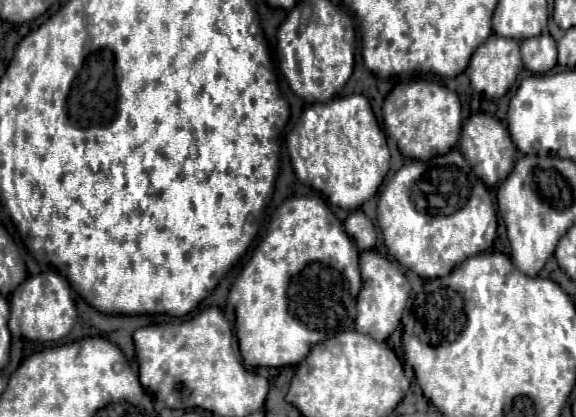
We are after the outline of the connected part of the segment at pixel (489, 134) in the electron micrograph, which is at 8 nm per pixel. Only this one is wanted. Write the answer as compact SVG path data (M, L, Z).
M474 113L462 127L462 135L460 135L460 151L464 155L464 159L470 163L470 167L474 167L474 173L478 175L478 179L482 179L488 187L496 185L498 181L502 181L514 167L514 155L516 155L516 147L506 131L506 127L494 117L494 115L486 115L486 113Z

